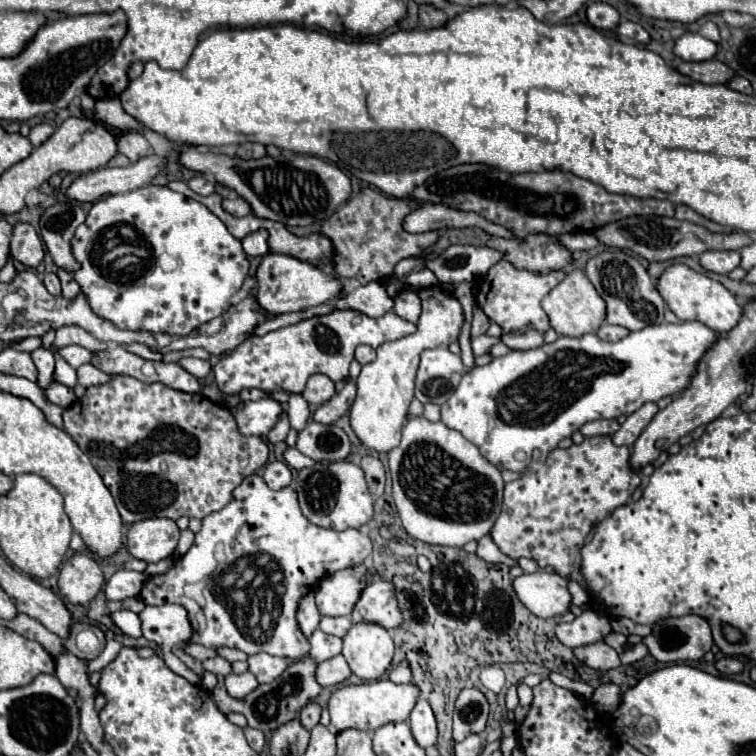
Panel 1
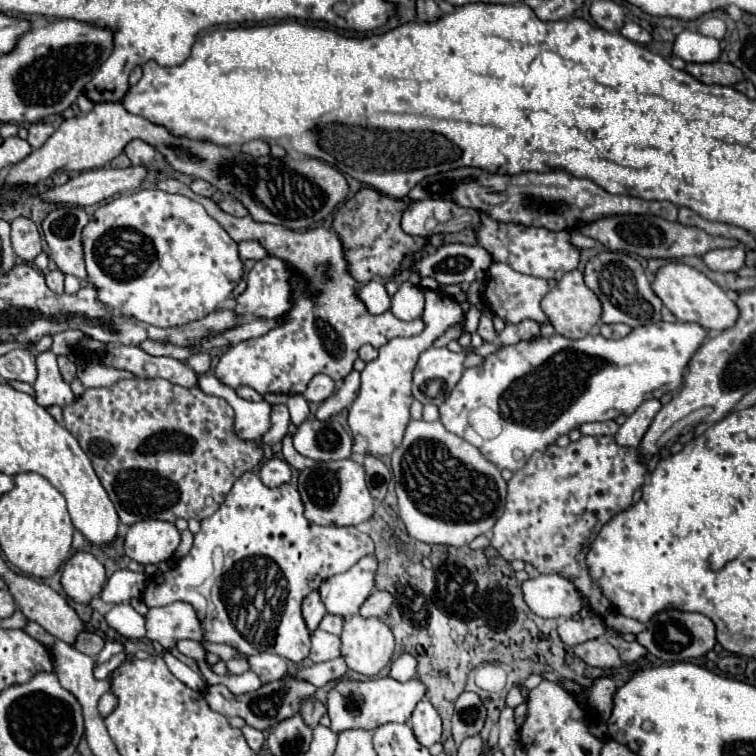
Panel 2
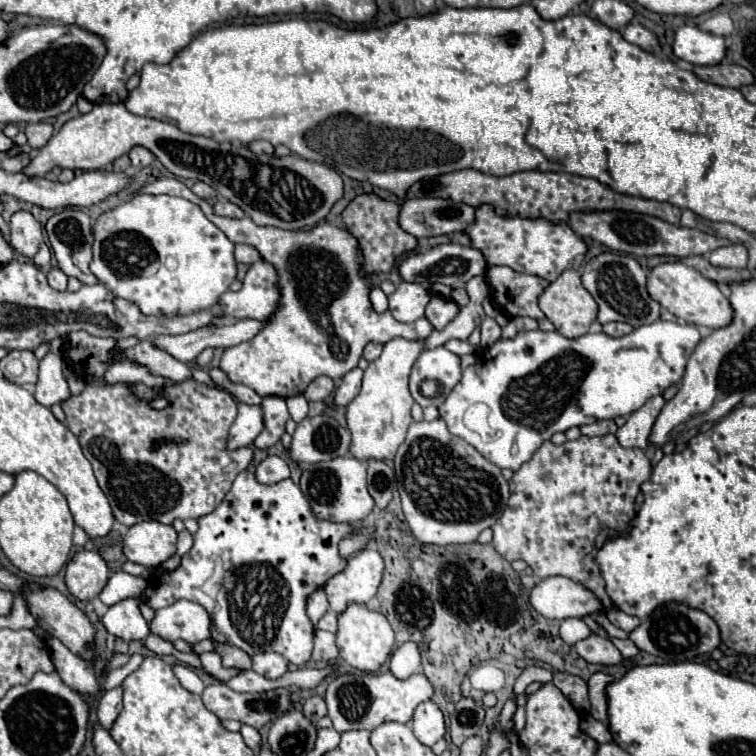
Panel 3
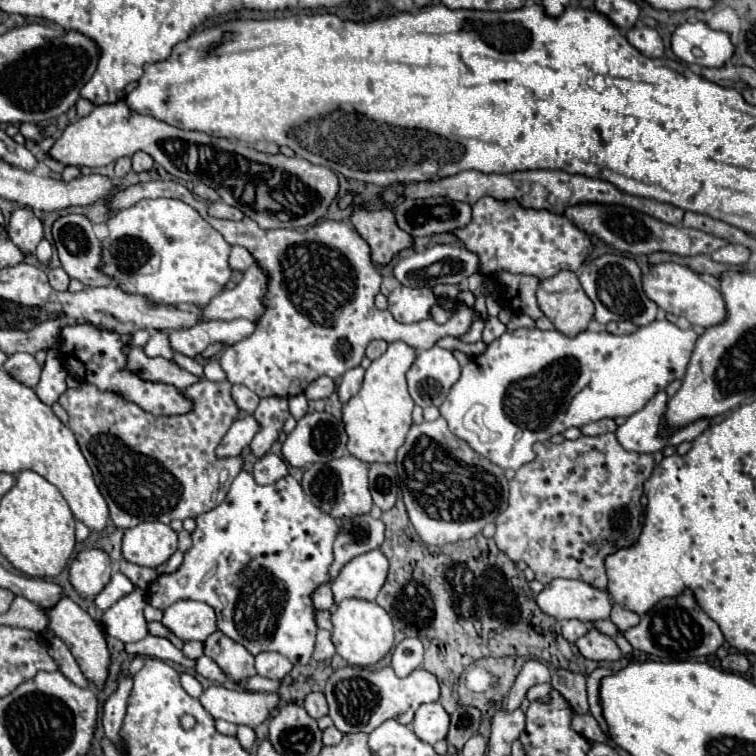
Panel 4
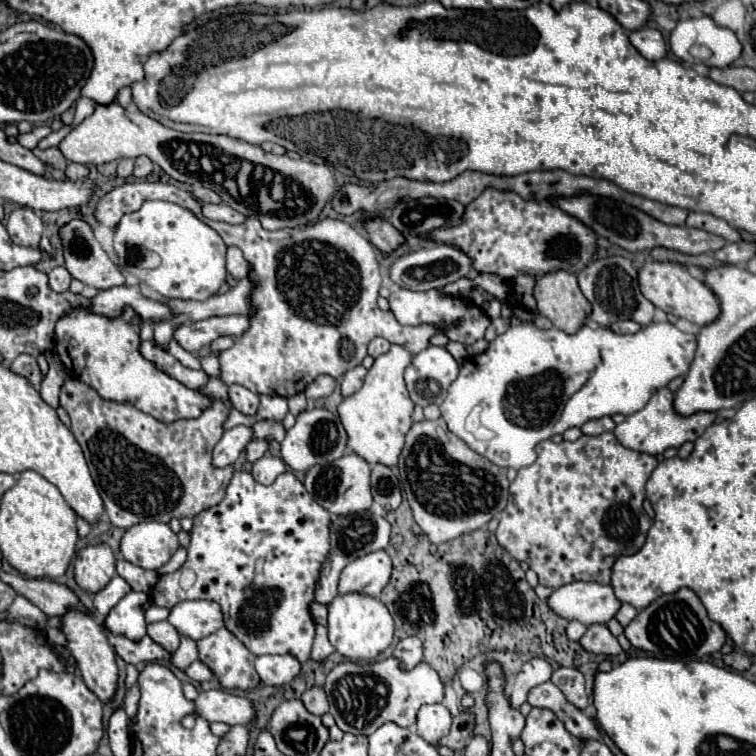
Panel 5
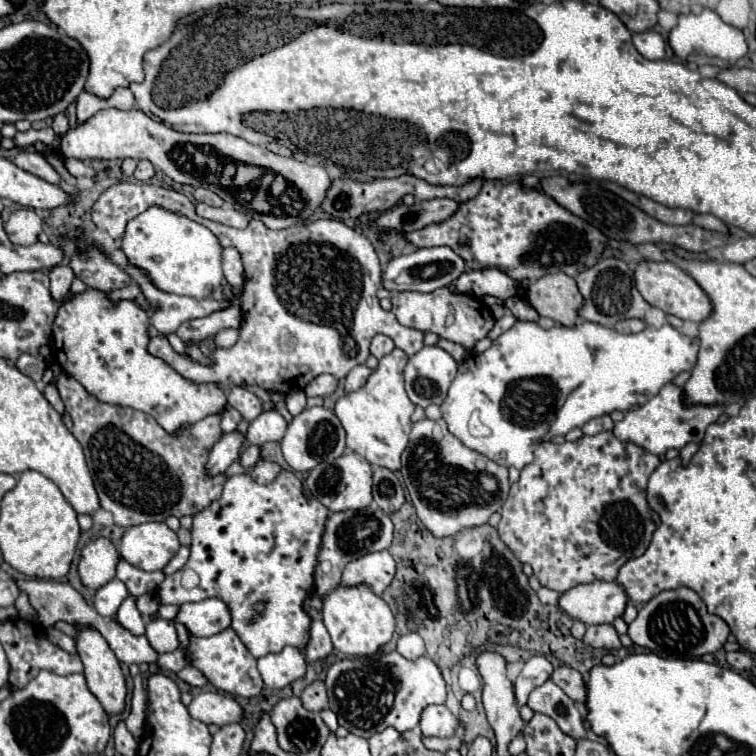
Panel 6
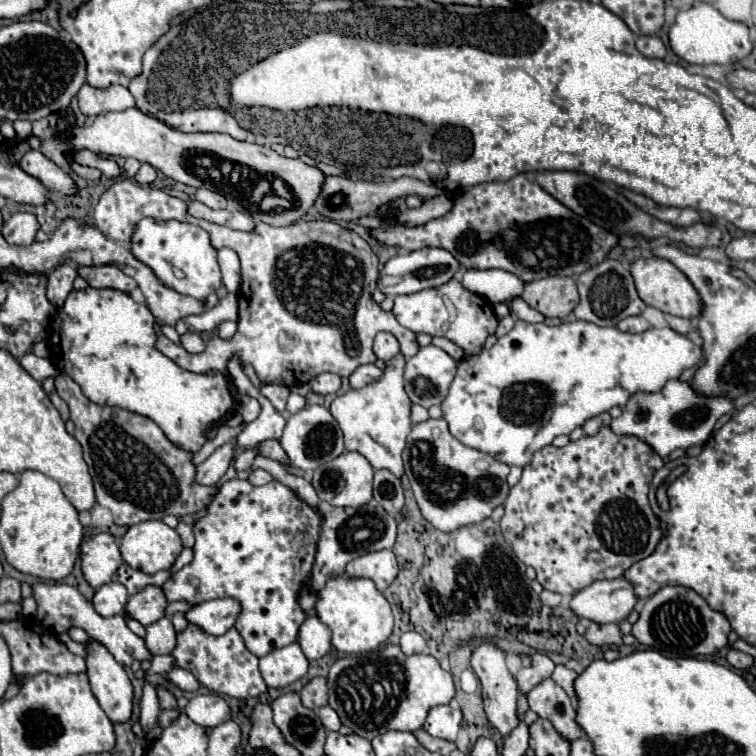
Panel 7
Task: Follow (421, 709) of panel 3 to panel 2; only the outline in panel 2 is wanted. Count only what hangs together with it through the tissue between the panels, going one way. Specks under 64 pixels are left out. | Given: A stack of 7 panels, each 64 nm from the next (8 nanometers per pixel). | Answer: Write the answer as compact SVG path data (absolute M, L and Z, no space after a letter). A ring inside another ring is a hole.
M420 700L420 702L418 702L418 706L416 706L414 712L412 712L410 724L412 724L412 730L414 730L416 740L418 740L422 746L430 748L432 744L440 742L442 720L440 720L436 708L434 708L428 700Z

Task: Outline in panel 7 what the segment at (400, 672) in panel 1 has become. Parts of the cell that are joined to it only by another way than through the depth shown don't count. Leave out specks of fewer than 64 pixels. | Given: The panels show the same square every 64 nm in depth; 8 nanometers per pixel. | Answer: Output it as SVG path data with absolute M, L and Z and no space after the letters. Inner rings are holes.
M406 632L406 634L402 634L402 638L400 638L400 650L402 650L406 656L422 654L422 652L426 652L426 640L424 640L418 632Z

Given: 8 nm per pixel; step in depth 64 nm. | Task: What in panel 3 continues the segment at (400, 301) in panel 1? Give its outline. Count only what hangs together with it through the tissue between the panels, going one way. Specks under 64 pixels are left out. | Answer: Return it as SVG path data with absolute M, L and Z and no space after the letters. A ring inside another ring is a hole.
M402 282L394 294L390 294L390 312L400 322L414 322L424 316L424 308L430 300L430 292L414 282Z

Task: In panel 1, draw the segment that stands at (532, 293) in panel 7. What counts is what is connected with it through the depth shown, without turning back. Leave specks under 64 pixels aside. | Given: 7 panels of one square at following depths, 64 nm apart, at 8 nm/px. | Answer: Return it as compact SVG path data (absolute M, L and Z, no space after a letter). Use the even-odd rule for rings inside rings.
M572 270L556 288L552 288L542 300L542 308L550 318L550 326L562 336L584 336L598 330L606 320L606 302L582 270Z

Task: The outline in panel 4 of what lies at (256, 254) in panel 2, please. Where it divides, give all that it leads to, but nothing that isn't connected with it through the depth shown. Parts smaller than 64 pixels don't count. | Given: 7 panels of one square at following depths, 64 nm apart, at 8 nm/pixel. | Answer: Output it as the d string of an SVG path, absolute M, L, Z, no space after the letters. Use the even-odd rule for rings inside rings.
M232 246L232 252L230 252L230 266L232 266L234 270L244 272L244 270L250 268L254 262L256 262L254 256L252 256L246 248L242 248L242 246Z

